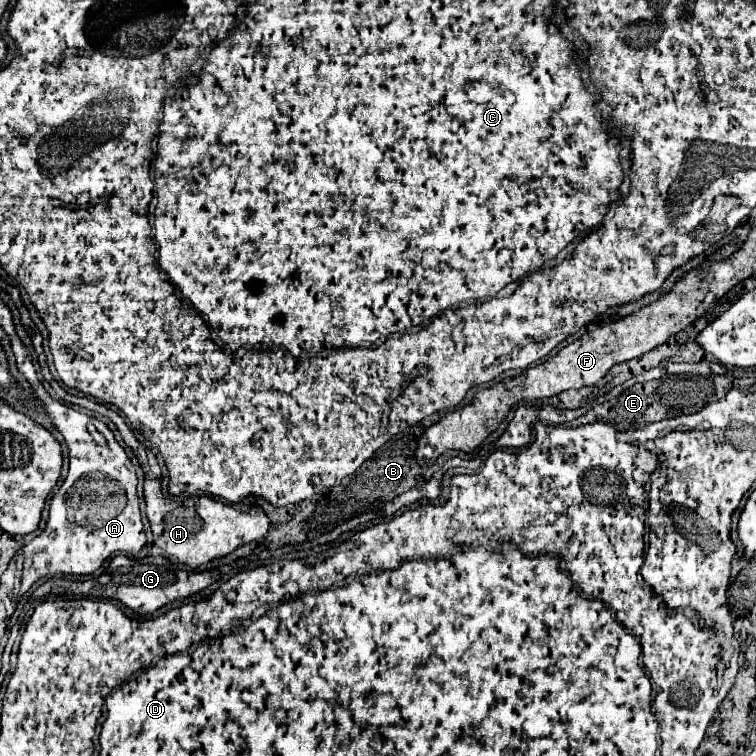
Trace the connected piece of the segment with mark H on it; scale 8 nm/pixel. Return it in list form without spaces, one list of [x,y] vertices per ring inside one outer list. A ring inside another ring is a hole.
[[[146,449],[146,463],[150,469],[150,477],[144,481],[144,501],[146,501],[146,517],[150,521],[154,543],[170,557],[178,559],[180,563],[196,569],[208,561],[214,561],[218,557],[226,557],[240,545],[246,545],[250,541],[258,541],[266,535],[270,523],[266,513],[260,507],[254,507],[250,511],[238,511],[230,505],[224,505],[212,497],[200,497],[198,515],[190,513],[190,509],[176,509],[172,507],[170,499],[164,497],[160,491],[160,465],[156,461],[156,455],[152,455],[150,449]]]

